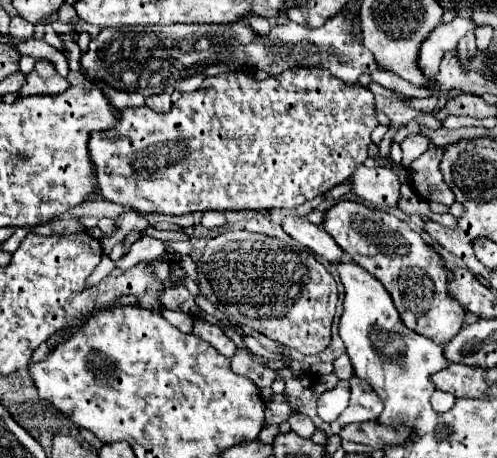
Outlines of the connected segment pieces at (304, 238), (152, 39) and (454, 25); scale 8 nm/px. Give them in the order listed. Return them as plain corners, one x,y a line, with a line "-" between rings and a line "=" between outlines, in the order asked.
288,216
282,220
282,228
286,234
290,234
300,244
308,246
312,252
316,252
330,264
336,266
344,262
344,252
340,250
340,246
336,246
336,242
322,226
310,224
306,218
300,218
300,216
=
340,10
336,16
324,22
320,28
310,28
308,24
286,22
282,26
274,26
268,36
256,34
244,18
238,18
230,24
168,24
168,26
126,26
126,28
104,28
90,40
86,52
80,58
80,72
90,84
108,84
122,92
140,92
146,98
154,94
180,90
194,92
202,86
206,76
216,76
226,70
230,72
266,72
268,76
278,76
284,70
296,68
320,68
328,70
334,78
356,84
362,74
372,74
380,70
374,56
362,46
362,30
360,18
348,10
=
454,18
450,24
440,24
436,26
428,38
420,44
418,52
418,70
426,76
432,78
438,72
438,64
444,58
446,52
454,52
458,48
460,38
466,36
466,32
476,30
474,20
470,18

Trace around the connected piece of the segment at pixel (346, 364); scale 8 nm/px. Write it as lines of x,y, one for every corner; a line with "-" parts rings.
342,354
340,358
334,360
334,374
340,378
340,380
348,380
354,370
352,370
352,364
350,364
350,358
346,354

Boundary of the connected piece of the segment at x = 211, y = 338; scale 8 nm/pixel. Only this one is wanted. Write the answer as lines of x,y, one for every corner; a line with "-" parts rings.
194,322
194,334
200,336
202,340
206,340
208,344
212,344
220,354
232,358
234,350
236,350
236,344
216,326
216,324
210,324
210,322

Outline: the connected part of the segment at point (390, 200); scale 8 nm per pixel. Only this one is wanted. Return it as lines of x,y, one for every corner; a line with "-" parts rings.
360,166
352,174
354,192
374,206
396,206
400,200
400,180
388,168

